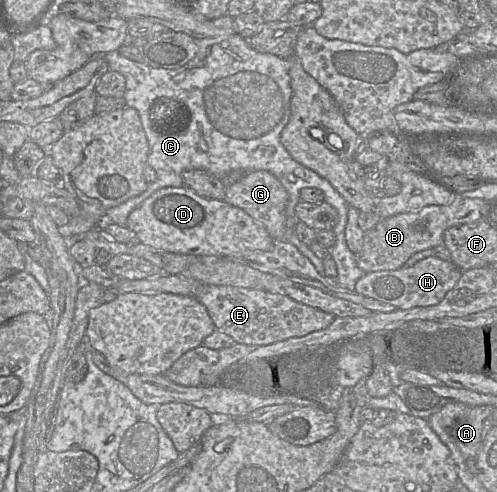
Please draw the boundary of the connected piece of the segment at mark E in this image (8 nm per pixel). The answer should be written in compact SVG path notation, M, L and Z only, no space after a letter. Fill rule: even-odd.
M227 285L197 286L196 298L207 308L215 328L246 345L269 345L328 327L335 316L293 299L257 289Z

